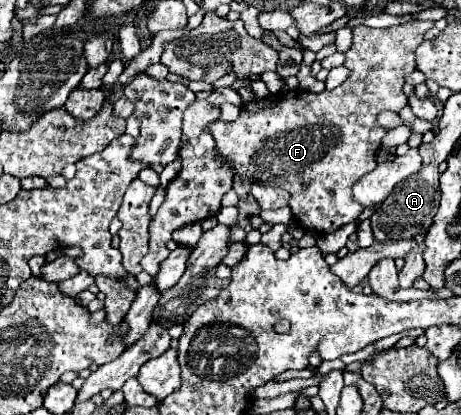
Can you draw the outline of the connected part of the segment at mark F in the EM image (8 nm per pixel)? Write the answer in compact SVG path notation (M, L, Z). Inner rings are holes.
M411 20L407 22L405 26L393 26L393 28L385 28L385 30L377 30L377 28L367 28L367 26L357 26L353 28L353 44L351 48L345 52L345 66L349 68L349 78L335 90L323 90L319 94L313 94L313 92L307 92L307 90L289 90L289 92L279 92L279 94L273 94L273 96L267 96L267 100L261 100L261 102L249 102L243 106L241 110L241 116L235 120L235 122L213 122L209 126L209 132L213 134L215 142L217 142L217 154L221 158L227 158L231 164L233 164L233 170L237 174L241 174L243 178L249 178L251 182L263 182L263 184L269 184L269 186L279 186L279 188L285 188L289 194L291 194L291 210L293 210L293 216L295 220L305 228L305 230L313 230L313 234L317 236L325 236L325 234L331 234L335 232L337 228L353 222L359 218L359 214L363 212L363 206L359 202L353 200L353 184L367 172L371 172L375 166L377 166L377 152L381 148L381 138L387 134L387 128L379 126L377 124L377 114L381 110L393 110L393 112L401 112L401 108L407 104L407 96L405 92L401 90L403 82L405 82L405 76L411 74L415 70L415 50L417 46L423 42L423 34L433 28L433 22L431 20Z

